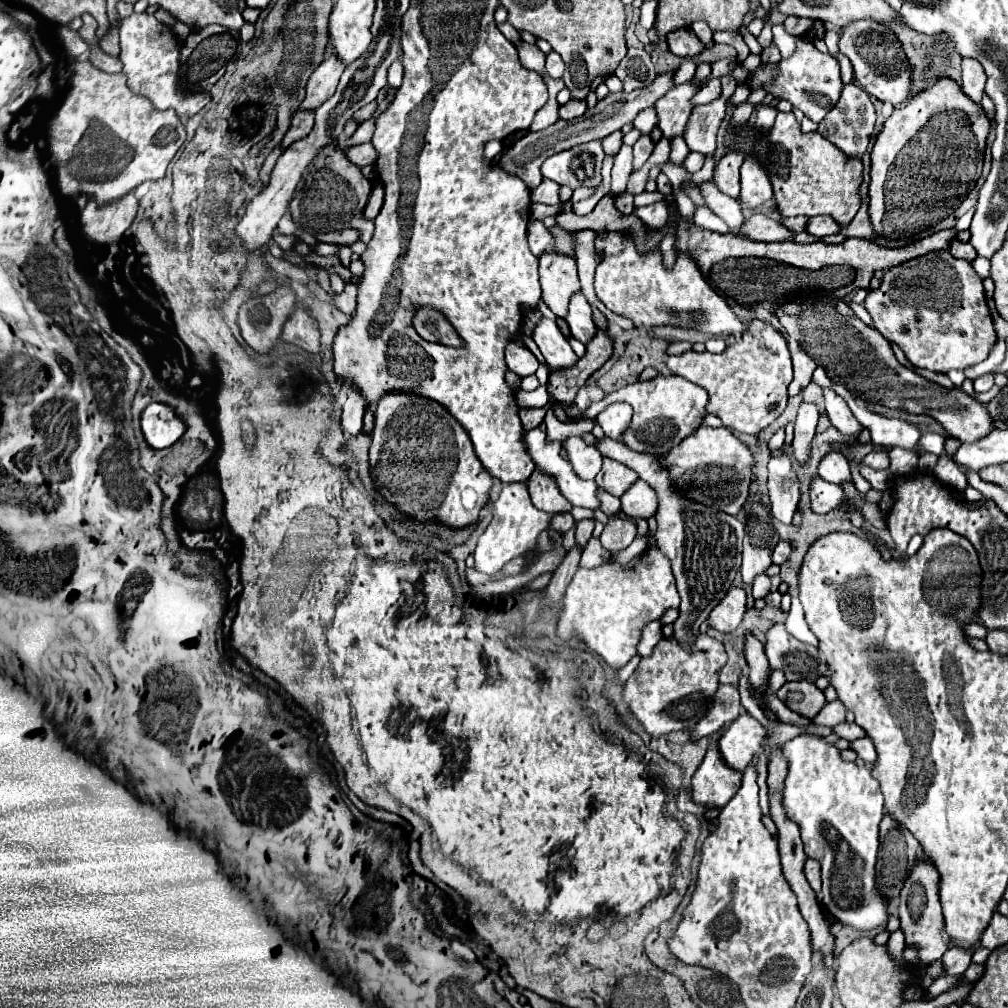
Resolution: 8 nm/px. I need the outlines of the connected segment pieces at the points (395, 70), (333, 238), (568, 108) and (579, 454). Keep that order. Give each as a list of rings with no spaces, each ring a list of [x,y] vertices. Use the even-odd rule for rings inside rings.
[[[396,60],[390,68],[388,68],[388,86],[390,88],[400,88],[402,84],[402,62]]]
[[[340,230],[340,232],[328,232],[328,234],[314,234],[316,240],[328,242],[328,244],[354,244],[358,240],[358,232],[354,230]]]
[[[570,100],[570,102],[566,102],[564,106],[560,106],[558,116],[560,116],[562,120],[572,120],[572,118],[576,118],[576,116],[582,116],[582,112],[586,112],[586,102]]]
[[[570,437],[564,442],[568,450],[568,460],[574,472],[582,480],[594,480],[602,468],[602,454],[594,446],[584,443],[580,437]]]

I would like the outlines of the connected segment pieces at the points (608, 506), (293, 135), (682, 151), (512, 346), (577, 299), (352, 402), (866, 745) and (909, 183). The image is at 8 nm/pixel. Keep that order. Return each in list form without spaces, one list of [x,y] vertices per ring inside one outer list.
[[[600,490],[600,500],[602,500],[602,512],[604,514],[608,514],[610,518],[616,518],[616,516],[620,516],[622,514],[622,508],[620,508],[620,498],[614,498],[614,496],[610,496],[608,492],[604,492],[604,490]]]
[[[298,112],[298,116],[294,116],[294,118],[292,118],[290,128],[286,130],[284,140],[282,140],[284,144],[282,144],[280,148],[286,148],[286,146],[290,146],[294,140],[298,140],[298,138],[306,136],[306,134],[310,132],[312,124],[314,124],[314,114],[312,114],[312,112]]]
[[[674,136],[674,138],[670,140],[670,158],[672,158],[672,162],[674,162],[674,164],[678,164],[678,166],[680,166],[688,152],[690,152],[690,150],[688,150],[688,146],[686,146],[684,138]]]
[[[510,342],[504,348],[504,360],[508,370],[516,372],[518,376],[530,376],[530,374],[536,374],[538,370],[536,356],[526,346],[520,346],[516,342]]]
[[[578,292],[578,294],[572,296],[572,300],[570,300],[570,312],[568,312],[566,322],[570,326],[572,338],[580,340],[582,344],[588,344],[594,338],[596,326],[592,322],[592,310],[590,310],[590,304],[586,302],[586,298],[584,298],[582,292]]]
[[[348,388],[348,398],[342,404],[342,414],[340,414],[340,426],[344,434],[350,434],[350,436],[360,434],[364,410],[366,410],[366,402],[362,400],[362,396],[358,396],[354,388]]]
[[[868,736],[864,738],[858,738],[858,740],[852,740],[850,742],[850,750],[854,750],[858,754],[860,760],[864,762],[874,762],[876,760],[876,752],[874,752],[874,744]]]
[[[938,80],[938,84],[908,98],[902,108],[896,108],[870,154],[868,214],[876,236],[910,238],[948,218],[980,178],[988,132],[986,112],[954,80]]]

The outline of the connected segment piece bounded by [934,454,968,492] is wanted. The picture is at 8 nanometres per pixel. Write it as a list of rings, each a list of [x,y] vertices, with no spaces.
[[[946,454],[940,456],[940,460],[938,460],[936,468],[934,468],[934,476],[936,476],[940,482],[944,482],[946,486],[956,488],[956,490],[960,490],[960,492],[966,490],[966,486],[968,486],[966,474],[964,474],[964,472],[952,462],[952,458],[946,456]]]

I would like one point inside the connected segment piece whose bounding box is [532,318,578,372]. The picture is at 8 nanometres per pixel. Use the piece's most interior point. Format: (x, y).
(556, 350)

